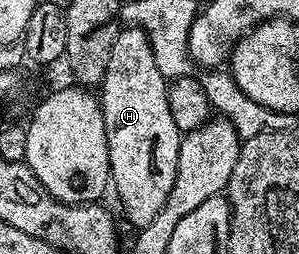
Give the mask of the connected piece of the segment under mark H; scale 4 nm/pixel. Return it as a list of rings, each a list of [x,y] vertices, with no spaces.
[[[128,26],[120,29],[99,87],[99,99],[109,148],[111,184],[135,228],[149,224],[165,208],[165,200],[173,192],[173,180],[177,180],[181,131],[170,111],[168,87],[168,79],[157,68],[144,31]]]

